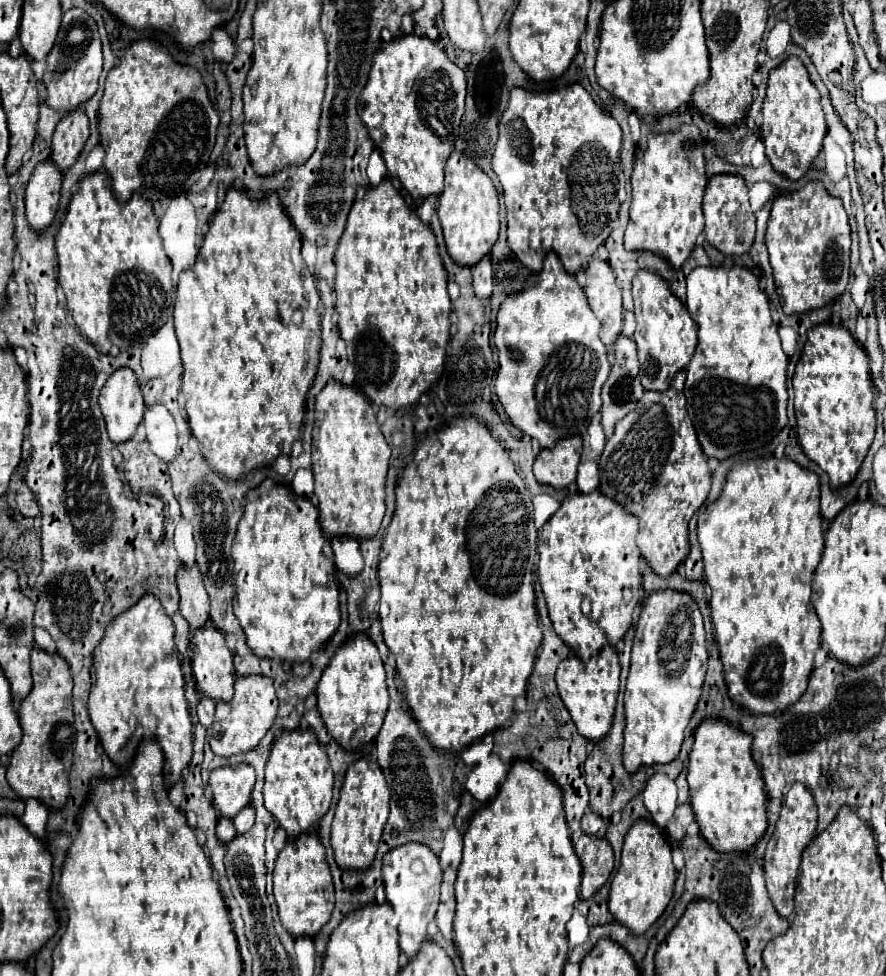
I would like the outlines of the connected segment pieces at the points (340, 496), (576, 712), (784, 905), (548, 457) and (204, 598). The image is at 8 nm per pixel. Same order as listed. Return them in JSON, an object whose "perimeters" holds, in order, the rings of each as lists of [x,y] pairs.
{"perimeters":[[[[330,381],[316,399],[316,423],[312,431],[312,473],[316,479],[314,495],[318,497],[318,519],[326,539],[374,537],[386,513],[386,475],[388,475],[390,447],[376,423],[374,407],[354,387],[344,387]]],[[[604,647],[590,661],[570,657],[558,665],[558,671],[556,671],[558,693],[560,693],[566,709],[570,711],[578,733],[588,741],[600,741],[612,727],[612,719],[616,713],[618,675],[620,675],[618,655],[610,647]]],[[[794,783],[788,791],[788,797],[782,805],[780,819],[776,823],[776,831],[766,847],[764,855],[764,875],[766,875],[766,887],[770,893],[770,899],[776,907],[776,911],[784,919],[792,919],[794,915],[794,891],[796,891],[796,877],[800,869],[800,859],[808,843],[816,837],[816,823],[818,823],[818,811],[812,793],[802,785]]],[[[578,435],[562,439],[554,451],[542,449],[534,463],[534,475],[540,485],[550,485],[554,489],[566,489],[576,479],[576,469],[580,463],[582,439]]],[[[198,565],[192,567],[180,567],[176,573],[176,583],[180,591],[180,611],[190,623],[192,629],[198,629],[206,625],[210,619],[210,599],[202,583],[202,575],[198,571]]]]}

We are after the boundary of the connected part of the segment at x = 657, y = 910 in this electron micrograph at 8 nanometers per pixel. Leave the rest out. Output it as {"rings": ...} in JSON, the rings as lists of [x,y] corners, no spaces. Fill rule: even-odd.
{"rings":[[[636,821],[624,839],[620,869],[612,879],[608,911],[620,925],[630,929],[632,935],[644,935],[668,907],[674,895],[674,883],[676,869],[672,865],[672,847],[668,839],[652,821]]]}

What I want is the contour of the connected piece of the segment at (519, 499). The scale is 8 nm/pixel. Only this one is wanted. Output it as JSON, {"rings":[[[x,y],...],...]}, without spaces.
{"rings":[[[452,419],[450,425],[438,431],[430,431],[418,441],[412,463],[404,469],[396,487],[396,511],[392,523],[386,529],[382,543],[382,559],[378,565],[380,581],[380,623],[382,635],[396,659],[396,671],[402,681],[402,691],[410,703],[412,715],[420,729],[432,743],[442,751],[462,751],[472,741],[480,741],[484,735],[504,727],[514,715],[516,697],[524,695],[526,681],[532,673],[536,649],[542,643],[542,631],[538,627],[538,613],[534,605],[534,565],[538,563],[538,531],[534,529],[532,495],[510,461],[508,451],[490,435],[490,429],[480,425],[478,419]]]}

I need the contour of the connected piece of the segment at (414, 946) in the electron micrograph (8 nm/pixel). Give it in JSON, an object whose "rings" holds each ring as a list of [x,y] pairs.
{"rings":[[[406,843],[406,847],[396,847],[390,855],[384,855],[382,865],[386,901],[392,905],[394,913],[400,919],[400,949],[412,959],[420,951],[420,945],[426,941],[428,923],[434,919],[438,909],[438,895],[442,883],[442,869],[438,857],[430,847],[422,847],[420,843]]]}

